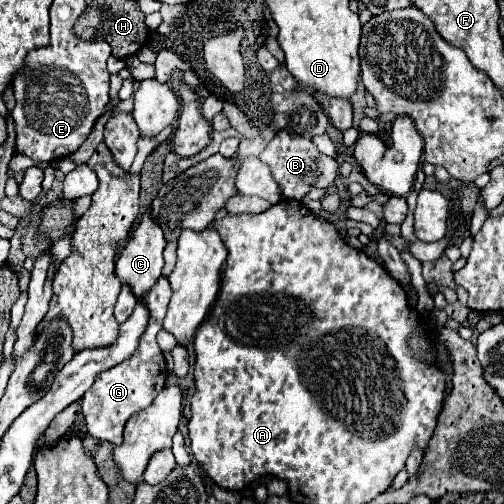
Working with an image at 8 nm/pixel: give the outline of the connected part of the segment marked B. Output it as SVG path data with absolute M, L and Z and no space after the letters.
M285 130L275 134L275 138L269 142L269 146L261 152L259 158L261 158L261 162L265 162L271 168L271 174L273 174L275 182L279 184L281 194L291 200L301 200L311 188L327 190L339 174L339 164L335 158L321 154L309 138L291 136Z

